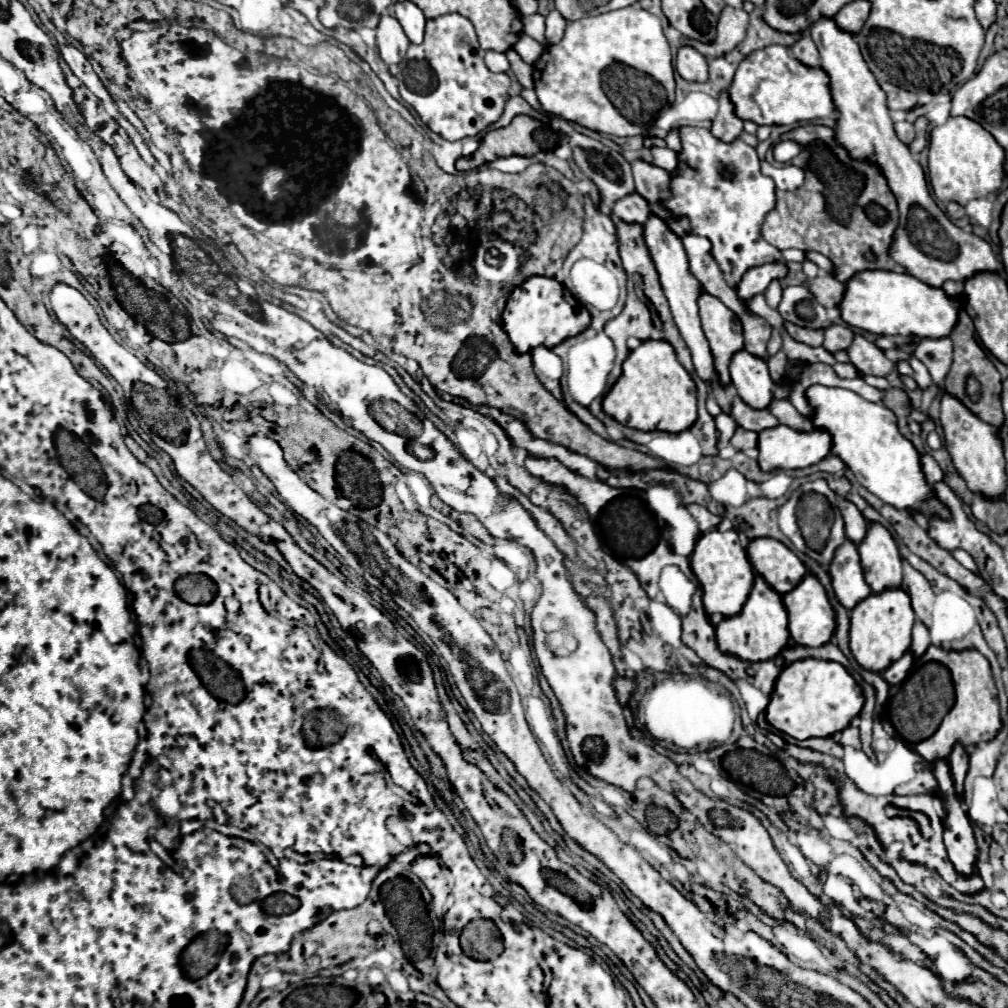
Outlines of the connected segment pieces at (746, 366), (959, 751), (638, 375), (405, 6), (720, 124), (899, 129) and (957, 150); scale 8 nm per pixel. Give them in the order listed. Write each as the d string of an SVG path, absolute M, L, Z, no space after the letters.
M740 349L730 359L730 377L738 395L752 409L766 409L772 401L772 379L764 359Z
M954 745L952 753L950 753L950 773L952 773L954 789L956 789L958 797L962 797L962 793L964 793L964 777L968 773L968 765L970 765L970 757L964 751L964 747Z
M642 341L624 361L622 375L604 397L602 407L618 423L642 431L670 431L680 433L694 425L696 413L696 385L690 373L682 367L674 347L668 341Z
M396 1L396 19L412 43L422 43L426 17L412 1Z
M722 91L720 95L720 111L716 115L716 119L712 121L712 135L730 143L734 139L738 139L738 135L742 133L742 125L744 121L734 113L734 103L730 101L730 93Z
M900 121L900 123L894 123L894 129L896 129L896 135L902 143L910 145L912 139L914 139L914 125L908 123L908 121Z
M950 117L944 125L932 129L928 149L930 185L942 203L954 201L966 205L968 201L996 193L1002 187L1002 163L1006 153L998 141L976 121L970 121L968 117Z

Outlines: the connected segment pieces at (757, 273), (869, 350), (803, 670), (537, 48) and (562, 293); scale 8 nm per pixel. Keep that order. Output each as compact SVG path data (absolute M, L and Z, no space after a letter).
M774 261L774 263L770 263L770 265L754 267L754 269L750 269L750 271L742 277L742 281L740 281L738 289L736 289L738 299L740 299L740 301L748 301L748 299L752 299L754 295L764 293L766 287L768 287L774 279L780 281L780 279L784 279L786 275L788 275L788 265L782 263L782 261Z
M860 333L854 335L854 341L850 343L848 355L850 355L850 361L864 375L880 375L880 377L886 377L894 369L894 363L888 361L884 357L884 353L872 341L868 341Z
M802 659L790 663L782 669L770 705L766 709L766 719L778 731L794 739L810 737L830 737L850 725L850 721L862 711L864 695L856 679L846 671L844 665L836 661L822 659Z
M524 37L524 39L518 39L518 43L514 45L514 51L518 51L518 55L526 63L534 63L542 55L544 47L538 41L534 41L532 37Z
M530 277L516 287L504 309L504 331L516 351L526 353L538 345L556 347L568 337L578 335L590 325L588 309L572 297L572 293L552 277Z

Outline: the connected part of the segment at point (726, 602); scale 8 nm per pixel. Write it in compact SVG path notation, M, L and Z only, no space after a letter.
M736 529L706 531L698 539L690 555L690 567L700 581L700 587L704 593L702 601L704 601L704 609L708 615L722 613L724 617L732 617L742 611L742 605L746 603L746 597L750 595L750 589L754 585L754 569L748 561L746 549L740 545Z

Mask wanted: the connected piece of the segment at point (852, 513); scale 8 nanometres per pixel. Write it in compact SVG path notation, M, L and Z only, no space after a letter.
M844 497L838 499L838 509L842 511L842 517L844 517L846 537L854 543L860 543L862 537L866 535L866 529L868 529L868 521L864 519L862 511L852 501L848 501Z

